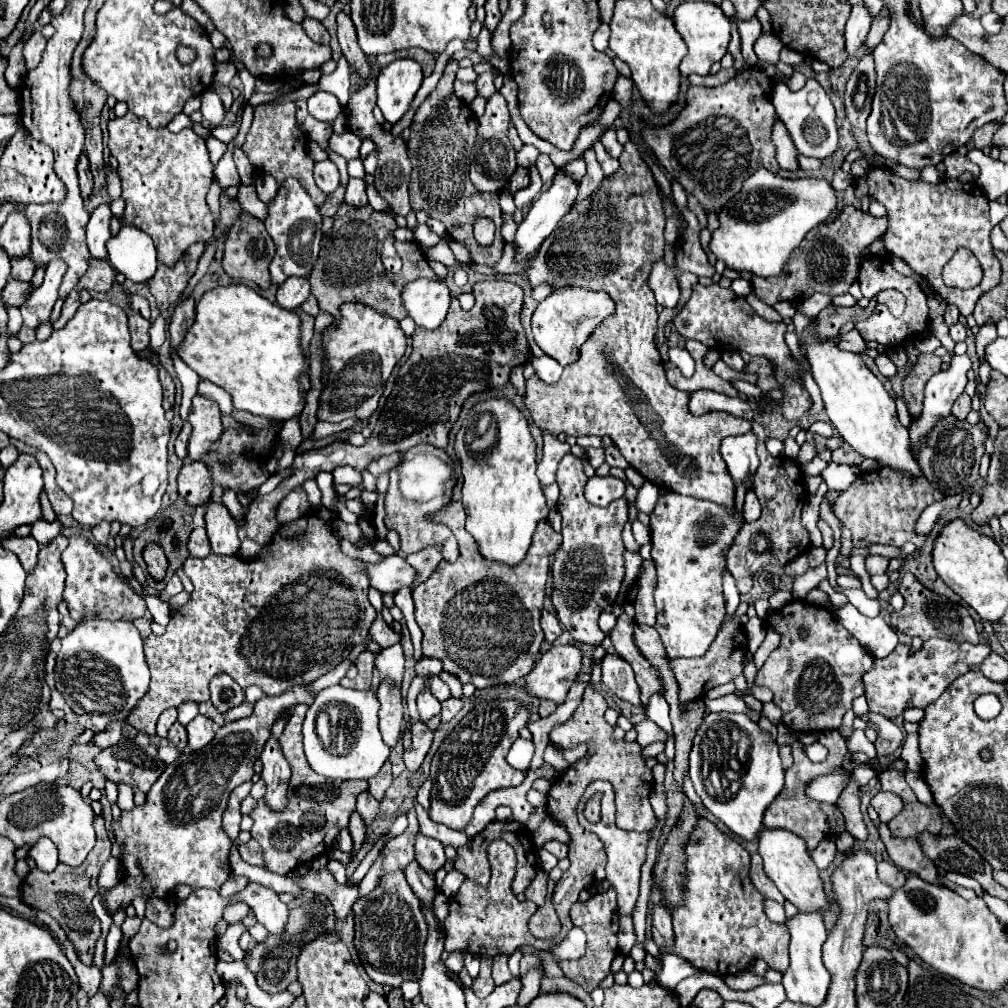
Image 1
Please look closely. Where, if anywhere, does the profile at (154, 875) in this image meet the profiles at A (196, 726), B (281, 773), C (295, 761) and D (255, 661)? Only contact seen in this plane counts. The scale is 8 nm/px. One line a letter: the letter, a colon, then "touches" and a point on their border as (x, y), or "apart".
A: touches (204, 745)
B: touches (263, 747)
C: touches (301, 702)
D: touches (284, 691)

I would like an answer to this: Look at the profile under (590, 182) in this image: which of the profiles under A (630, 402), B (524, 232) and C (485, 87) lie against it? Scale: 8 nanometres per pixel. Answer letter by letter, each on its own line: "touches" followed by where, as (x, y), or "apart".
A: touches (586, 198)
B: touches (578, 192)
C: apart

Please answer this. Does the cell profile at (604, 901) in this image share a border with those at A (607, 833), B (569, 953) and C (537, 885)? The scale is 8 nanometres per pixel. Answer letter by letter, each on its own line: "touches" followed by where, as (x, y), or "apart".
A: touches (618, 917)
B: touches (585, 945)
C: apart

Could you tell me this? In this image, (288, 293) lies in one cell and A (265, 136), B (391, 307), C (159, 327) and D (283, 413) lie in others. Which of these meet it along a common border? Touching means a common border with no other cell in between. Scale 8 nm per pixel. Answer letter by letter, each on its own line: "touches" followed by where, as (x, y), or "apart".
A: apart
B: touches (309, 286)
C: apart
D: touches (284, 307)

